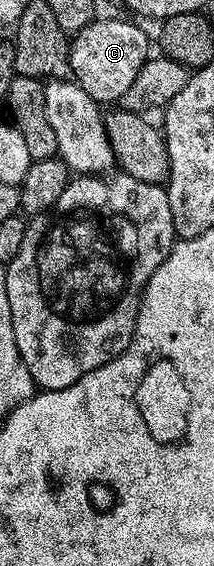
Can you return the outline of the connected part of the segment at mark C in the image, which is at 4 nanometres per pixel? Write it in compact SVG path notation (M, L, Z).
M99 16L70 39L73 81L85 88L85 92L89 92L91 99L97 103L118 103L122 100L148 60L147 34L138 26L140 23L135 22Z

